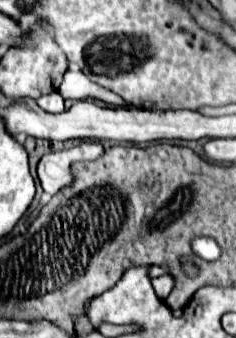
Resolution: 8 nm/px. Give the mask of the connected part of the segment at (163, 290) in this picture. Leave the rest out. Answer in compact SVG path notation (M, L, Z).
M165 274L165 276L159 276L159 278L153 278L153 288L155 288L155 294L165 300L173 288L173 280Z

